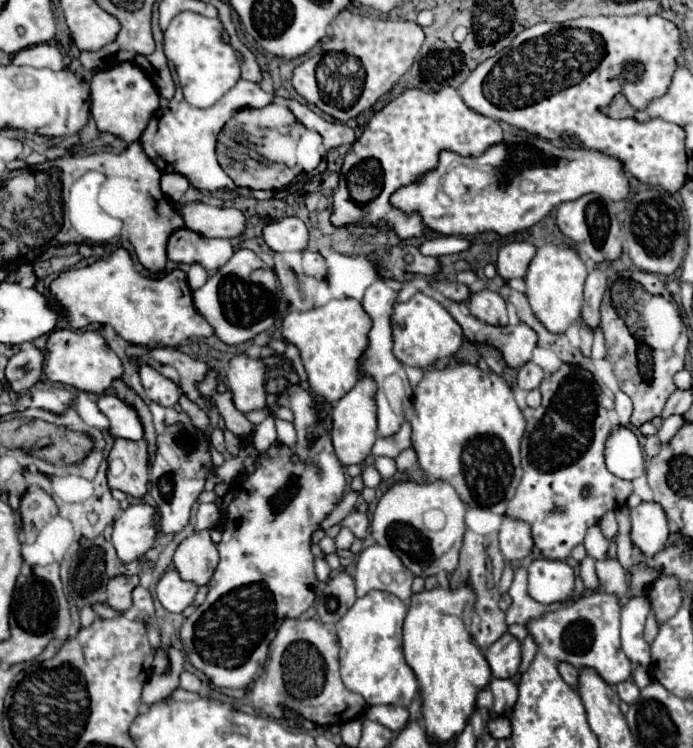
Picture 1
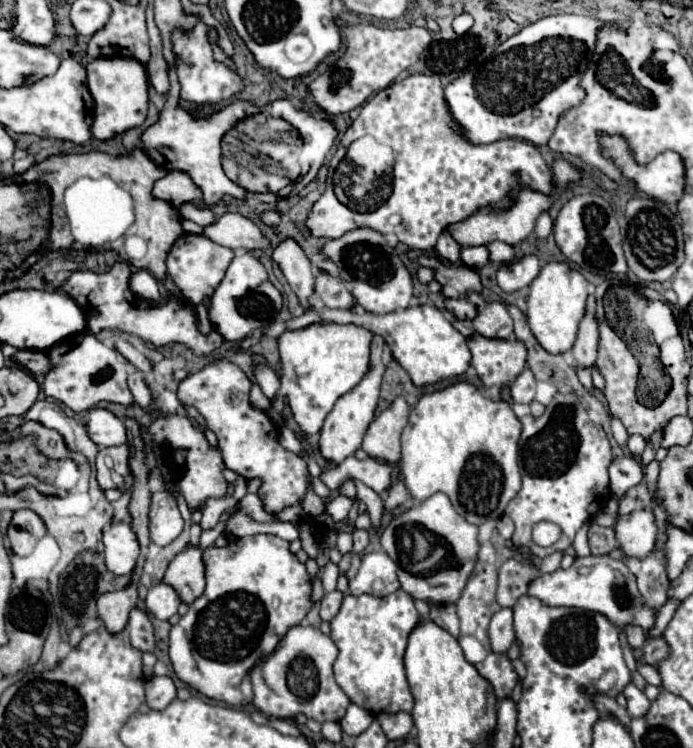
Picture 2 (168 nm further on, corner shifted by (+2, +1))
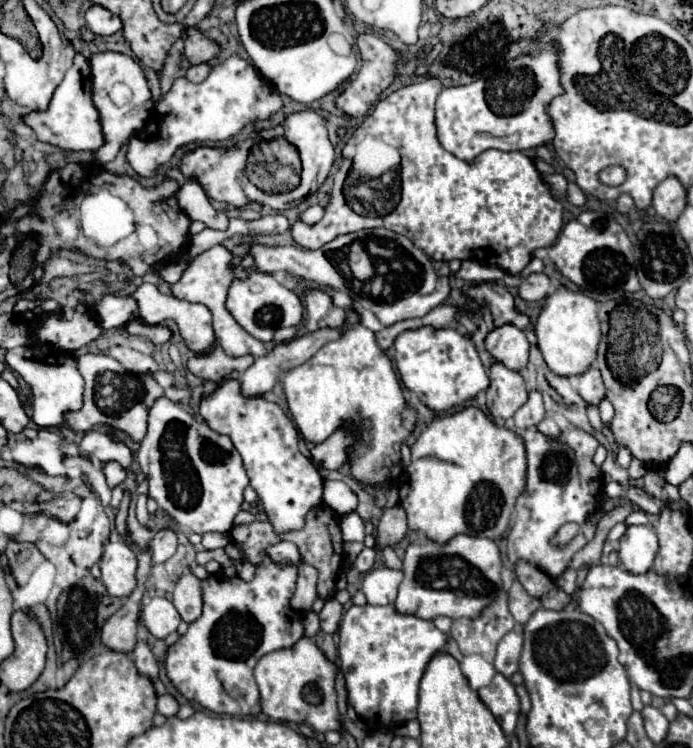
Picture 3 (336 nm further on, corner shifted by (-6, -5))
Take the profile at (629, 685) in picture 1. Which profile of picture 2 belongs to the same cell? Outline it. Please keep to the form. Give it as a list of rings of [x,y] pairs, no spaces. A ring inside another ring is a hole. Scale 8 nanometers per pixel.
[[[628,684],[624,688],[624,696],[628,700],[628,712],[632,718],[646,716],[646,710],[650,710],[650,700],[642,690],[638,690],[634,684]]]

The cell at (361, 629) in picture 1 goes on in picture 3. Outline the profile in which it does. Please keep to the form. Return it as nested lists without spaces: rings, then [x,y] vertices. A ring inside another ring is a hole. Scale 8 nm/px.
[[[388,604],[388,606],[350,606],[344,616],[342,616],[342,622],[340,622],[340,642],[338,642],[338,654],[340,654],[340,668],[346,676],[346,688],[348,688],[348,704],[356,710],[356,714],[366,722],[368,730],[374,732],[374,730],[396,730],[400,724],[408,722],[408,720],[414,720],[416,718],[416,706],[418,706],[418,684],[420,684],[420,678],[424,674],[424,668],[426,664],[430,662],[430,658],[438,652],[438,650],[444,650],[444,644],[446,644],[446,634],[440,632],[432,620],[424,620],[424,618],[418,618],[414,614],[402,614],[394,608],[394,604]]]

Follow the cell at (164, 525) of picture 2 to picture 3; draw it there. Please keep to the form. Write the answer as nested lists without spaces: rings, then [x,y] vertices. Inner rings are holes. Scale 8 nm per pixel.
[[[162,528],[156,532],[156,536],[152,538],[150,542],[150,550],[152,550],[152,560],[156,564],[162,564],[166,562],[174,552],[176,552],[176,546],[178,546],[178,536],[172,528]]]

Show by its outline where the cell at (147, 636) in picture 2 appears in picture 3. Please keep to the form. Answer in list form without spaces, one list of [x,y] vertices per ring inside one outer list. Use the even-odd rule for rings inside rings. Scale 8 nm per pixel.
[[[138,640],[138,642],[136,642],[136,646],[134,646],[134,650],[132,650],[132,658],[134,658],[134,662],[136,662],[136,668],[138,668],[142,674],[150,676],[150,680],[156,680],[156,678],[158,678],[158,662],[156,662],[152,650],[148,648],[148,644],[146,644],[144,640]]]

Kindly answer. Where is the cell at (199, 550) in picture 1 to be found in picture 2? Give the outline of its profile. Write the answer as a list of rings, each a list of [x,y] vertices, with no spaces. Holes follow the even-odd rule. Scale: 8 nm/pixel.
[[[200,548],[182,550],[170,562],[164,582],[176,590],[180,602],[184,604],[194,602],[204,592],[204,586],[206,586],[202,550]]]

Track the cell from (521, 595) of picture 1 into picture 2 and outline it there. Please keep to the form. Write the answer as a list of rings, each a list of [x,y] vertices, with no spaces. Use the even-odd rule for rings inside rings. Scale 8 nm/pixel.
[[[502,608],[494,614],[490,622],[490,650],[496,654],[504,654],[510,650],[514,642],[514,626],[512,626],[512,610]]]

